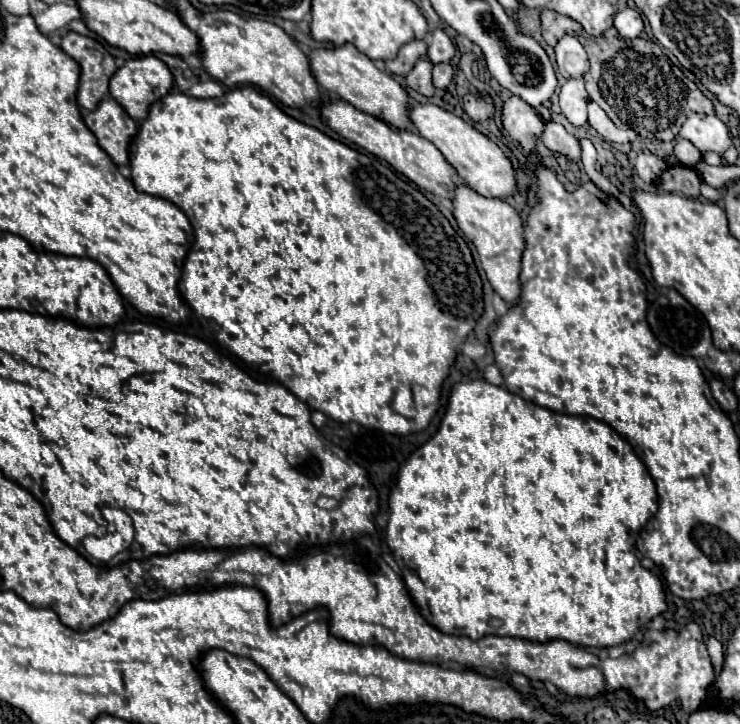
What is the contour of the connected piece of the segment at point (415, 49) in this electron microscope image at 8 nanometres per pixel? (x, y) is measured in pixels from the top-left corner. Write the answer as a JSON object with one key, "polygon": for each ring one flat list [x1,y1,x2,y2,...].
{"polygon":[[412,40,408,44,404,44,396,56,396,60,390,60,386,62,386,68,392,72,392,74,400,74,400,76,406,76,414,62,426,54,426,44,422,40]]}

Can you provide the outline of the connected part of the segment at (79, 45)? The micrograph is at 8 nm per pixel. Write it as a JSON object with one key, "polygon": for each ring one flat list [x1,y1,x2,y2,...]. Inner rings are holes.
{"polygon":[[68,32,62,38,60,48,68,56,72,56,82,68,78,88,80,106,86,110,94,110,100,104,100,100,108,96,108,82,118,70,114,56,94,38,76,32]]}

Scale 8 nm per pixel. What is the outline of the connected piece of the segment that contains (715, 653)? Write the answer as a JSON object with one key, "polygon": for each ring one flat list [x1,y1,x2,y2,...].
{"polygon":[[708,638,706,646,708,646,708,654,712,658,712,666,714,666,716,674,720,674,720,668,722,668,722,662,724,662,724,648,716,638]]}

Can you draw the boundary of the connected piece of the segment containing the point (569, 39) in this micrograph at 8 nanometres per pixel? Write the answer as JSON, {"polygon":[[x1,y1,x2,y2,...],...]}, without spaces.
{"polygon":[[564,36,556,48,556,66,558,72,566,78,582,78,588,72,588,56,576,36]]}

